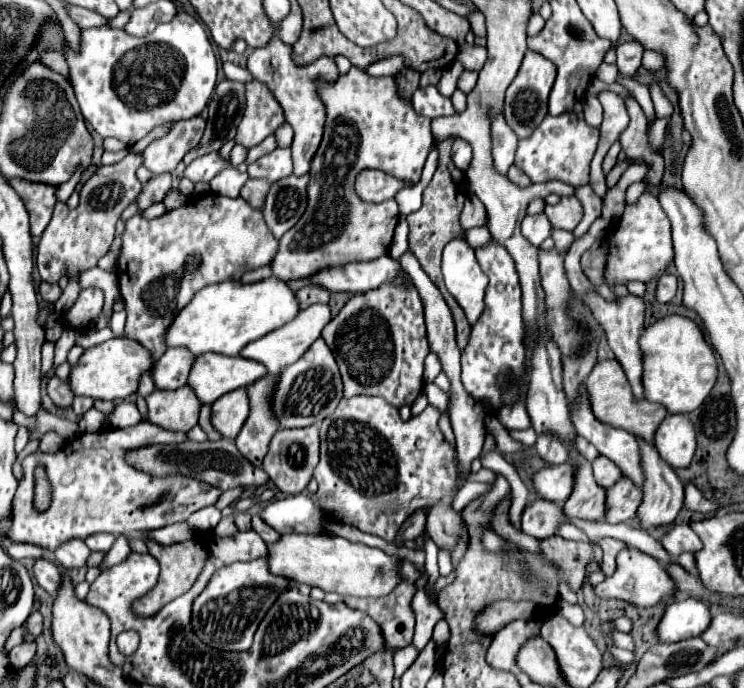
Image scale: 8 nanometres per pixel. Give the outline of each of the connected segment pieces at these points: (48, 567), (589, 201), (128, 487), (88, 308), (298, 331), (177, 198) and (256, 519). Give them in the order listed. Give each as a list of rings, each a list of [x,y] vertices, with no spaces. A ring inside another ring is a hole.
[[[37,559],[35,567],[33,567],[35,579],[37,583],[51,595],[55,595],[63,583],[63,575],[59,571],[59,567],[47,559]]]
[[[585,185],[585,187],[575,189],[575,195],[579,197],[579,201],[583,203],[583,209],[585,209],[583,221],[581,221],[581,223],[577,225],[577,229],[573,231],[575,237],[581,237],[581,235],[585,235],[585,233],[589,231],[591,223],[601,215],[601,205],[603,205],[603,201],[601,201],[601,197],[597,197],[597,195],[593,193],[591,185]]]
[[[137,423],[133,427],[123,427],[123,429],[101,429],[95,433],[79,433],[73,437],[73,441],[65,441],[65,445],[53,453],[33,453],[29,457],[23,459],[21,467],[23,467],[23,479],[19,481],[17,493],[15,493],[15,501],[13,501],[13,527],[9,531],[9,539],[13,543],[31,543],[31,545],[41,545],[47,547],[51,551],[55,551],[61,543],[79,537],[79,539],[87,539],[93,533],[113,533],[113,535],[125,535],[125,537],[137,537],[139,533],[149,533],[179,521],[187,521],[191,513],[215,505],[217,499],[221,497],[221,489],[213,487],[205,481],[199,481],[191,475],[181,475],[181,473],[171,473],[167,477],[155,477],[149,475],[141,469],[135,469],[133,465],[129,465],[125,461],[125,455],[129,451],[147,447],[147,445],[155,445],[155,443],[181,443],[187,441],[187,435],[183,433],[171,433],[165,431],[161,427],[153,427],[151,423]],[[37,463],[45,463],[47,471],[49,471],[49,481],[53,483],[53,503],[47,511],[35,511],[33,507],[33,497],[25,497],[29,493],[29,487],[25,489],[25,481],[29,481],[29,475],[33,473],[33,467]]]
[[[81,289],[81,295],[77,297],[75,305],[65,313],[65,323],[67,327],[79,329],[79,327],[89,327],[89,323],[101,313],[103,309],[103,291],[101,289]]]
[[[311,305],[305,311],[301,311],[295,319],[291,319],[289,323],[285,323],[283,327],[279,327],[275,331],[269,331],[265,337],[261,337],[255,343],[249,343],[247,347],[243,347],[239,355],[245,357],[245,359],[253,359],[253,361],[265,365],[267,371],[269,371],[269,375],[279,375],[279,371],[283,367],[295,363],[311,347],[311,343],[321,335],[323,327],[329,321],[331,321],[331,309],[329,309],[329,305]]]
[[[173,189],[173,191],[171,191],[167,197],[165,197],[165,201],[163,201],[163,203],[165,203],[167,211],[173,211],[173,209],[181,207],[185,201],[187,201],[187,199],[185,199],[185,197],[183,197],[183,195],[181,195],[177,189]]]
[[[253,515],[251,525],[253,525],[253,531],[255,531],[265,543],[273,543],[273,541],[277,541],[277,539],[281,537],[281,535],[275,533],[275,529],[271,529],[259,515]]]

